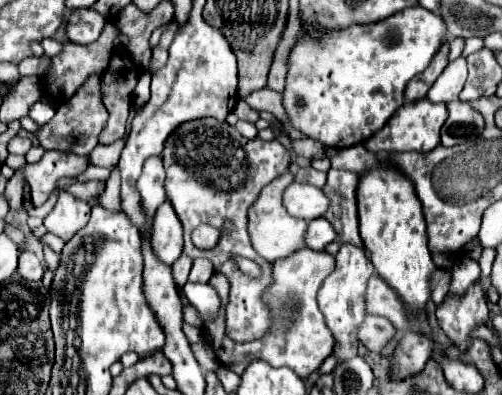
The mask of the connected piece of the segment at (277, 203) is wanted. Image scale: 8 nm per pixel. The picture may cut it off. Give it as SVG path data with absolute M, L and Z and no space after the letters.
M293 172L281 174L277 180L273 180L271 184L267 184L261 190L257 202L249 208L251 244L257 250L257 254L263 256L269 262L279 260L283 256L291 256L293 252L301 250L301 246L305 246L305 228L309 226L309 222L301 220L301 218L295 218L295 216L289 216L289 212L285 212L285 206L283 206L283 192L293 182L295 182Z

